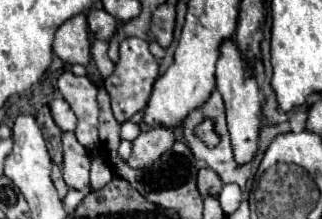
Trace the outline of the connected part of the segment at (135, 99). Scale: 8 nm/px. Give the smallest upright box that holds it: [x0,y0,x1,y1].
[105,38,159,123]

